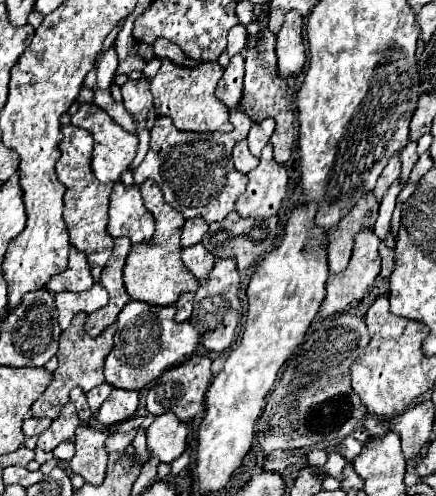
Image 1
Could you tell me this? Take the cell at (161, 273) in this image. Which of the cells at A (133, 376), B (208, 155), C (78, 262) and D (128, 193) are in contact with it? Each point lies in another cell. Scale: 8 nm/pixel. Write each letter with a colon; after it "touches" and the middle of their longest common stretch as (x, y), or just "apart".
A: touches (151, 304)
B: touches (163, 197)
C: apart
D: touches (152, 217)

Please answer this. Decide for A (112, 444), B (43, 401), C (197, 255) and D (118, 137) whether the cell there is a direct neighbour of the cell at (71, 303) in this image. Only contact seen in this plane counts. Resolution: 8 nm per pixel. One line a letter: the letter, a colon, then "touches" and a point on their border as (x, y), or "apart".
A: apart
B: touches (73, 317)
C: apart
D: apart

